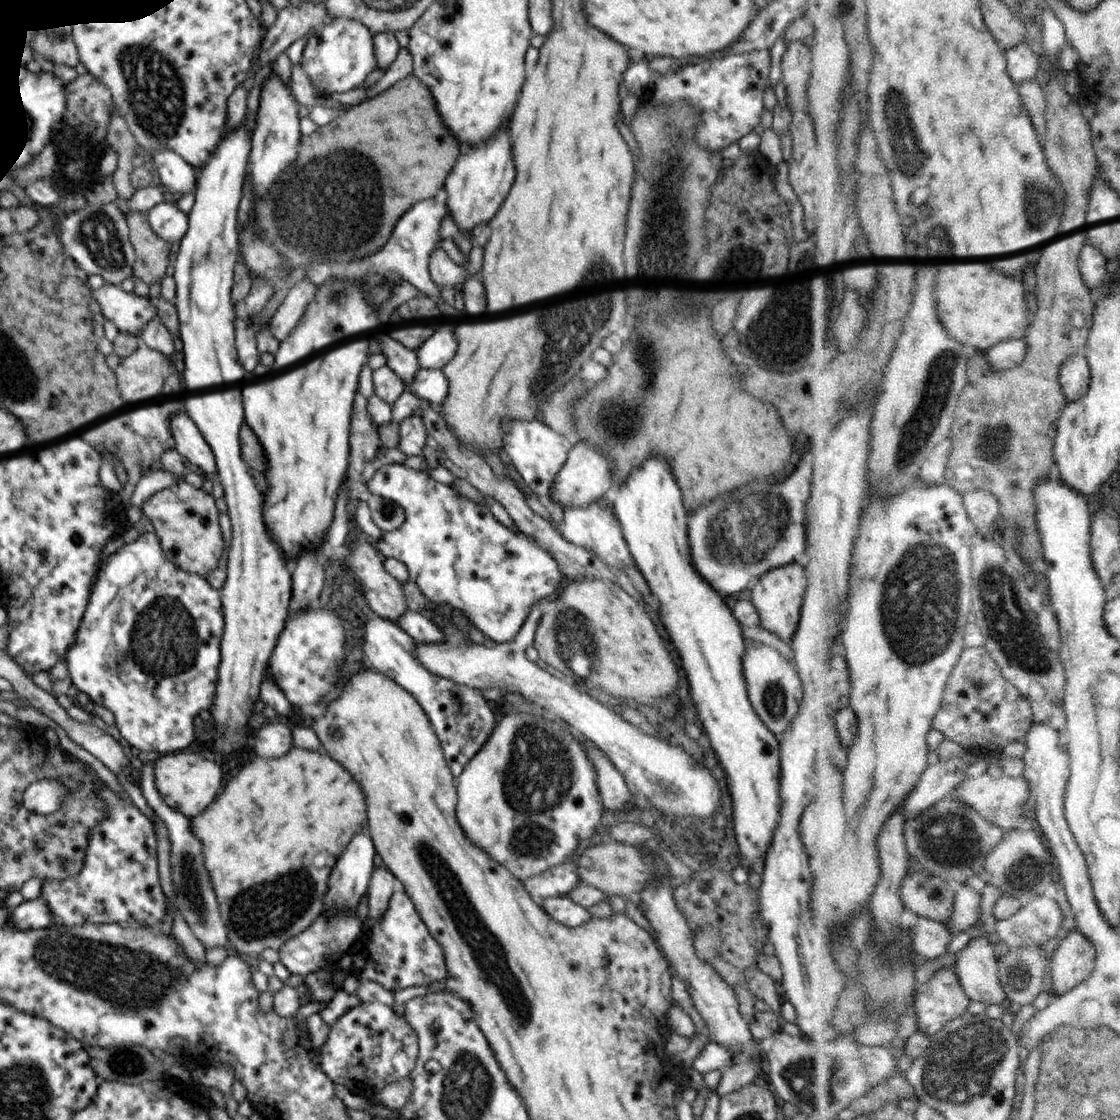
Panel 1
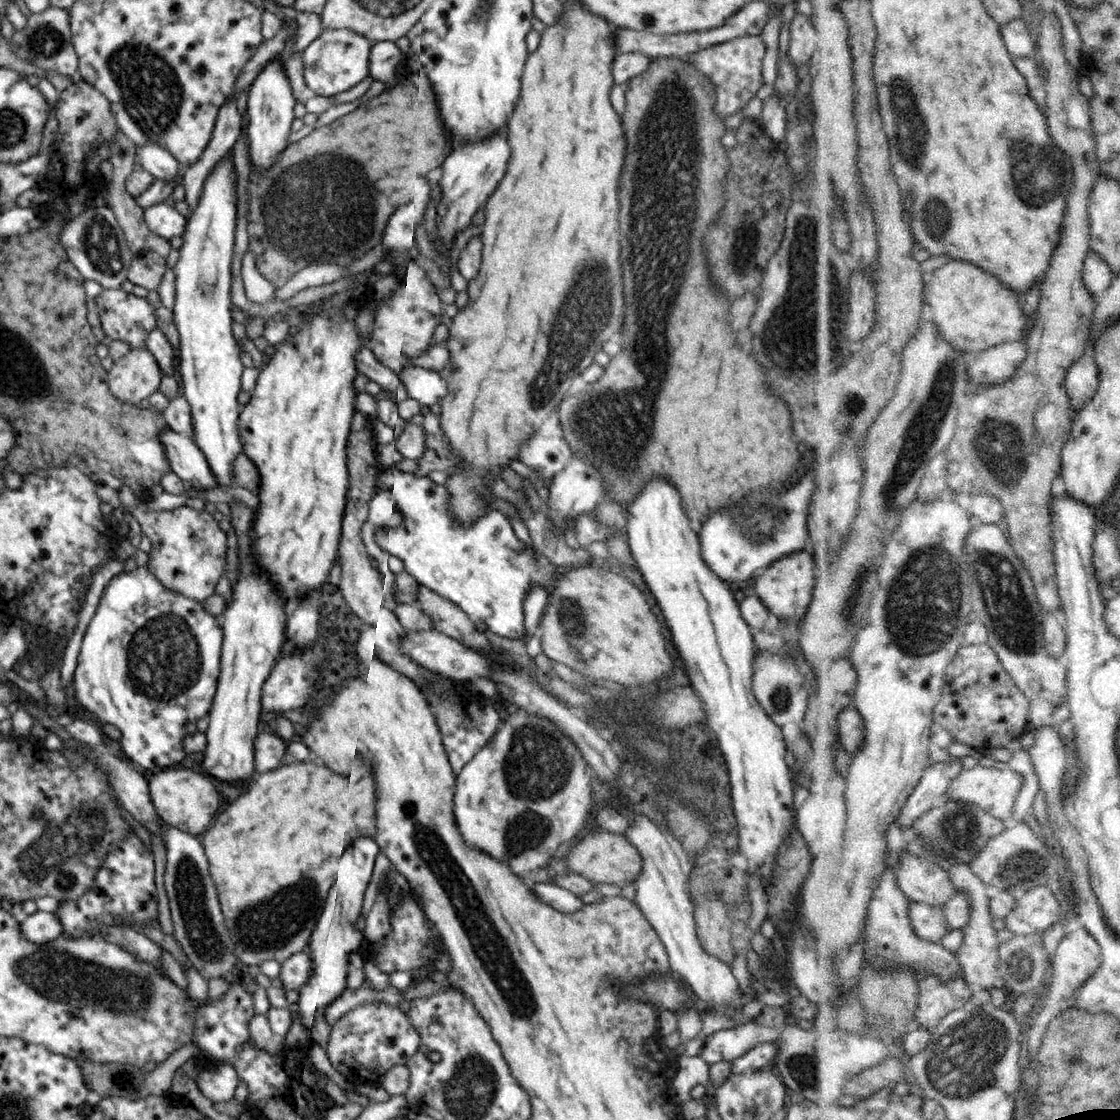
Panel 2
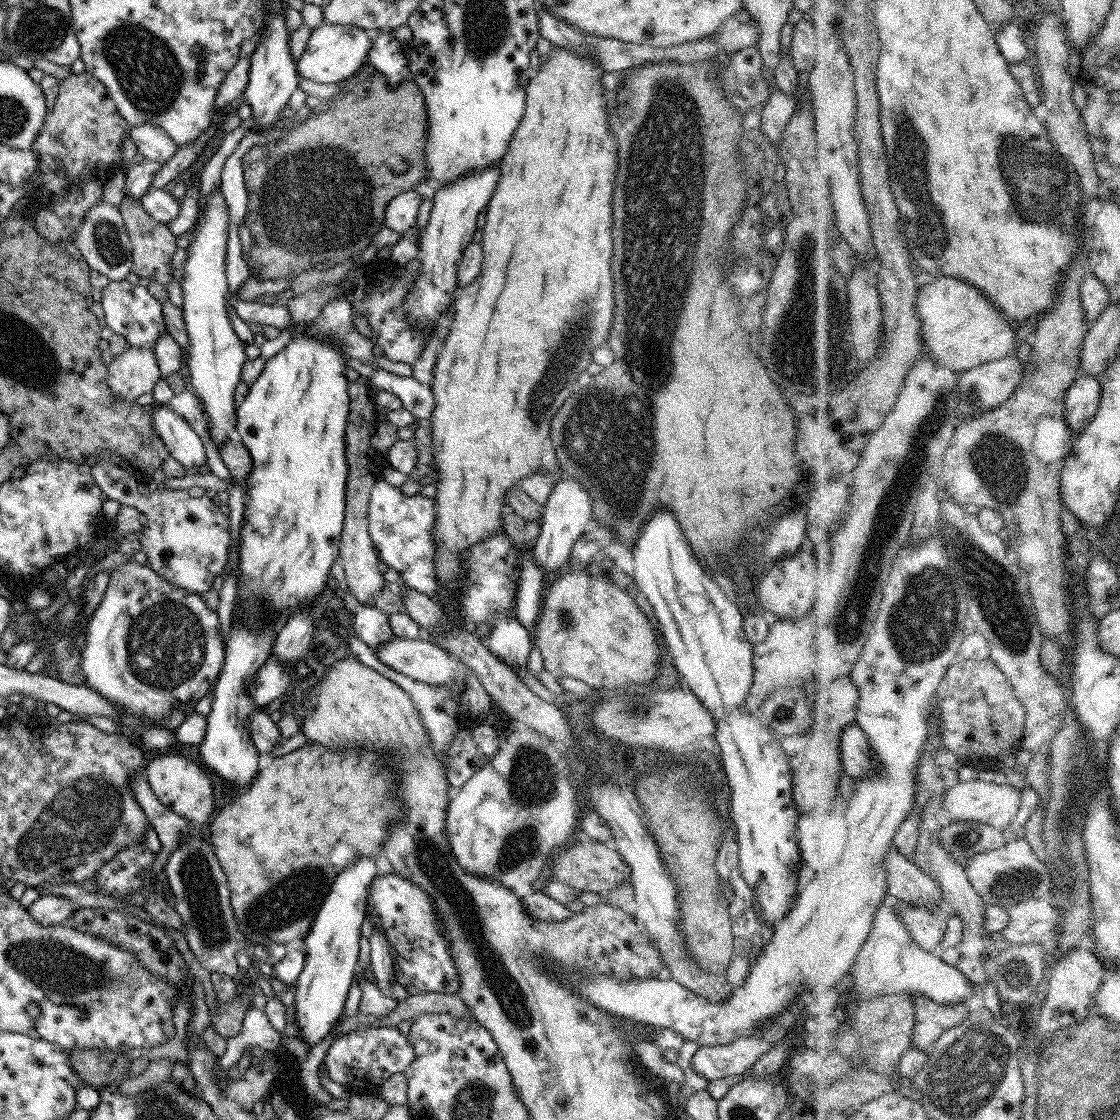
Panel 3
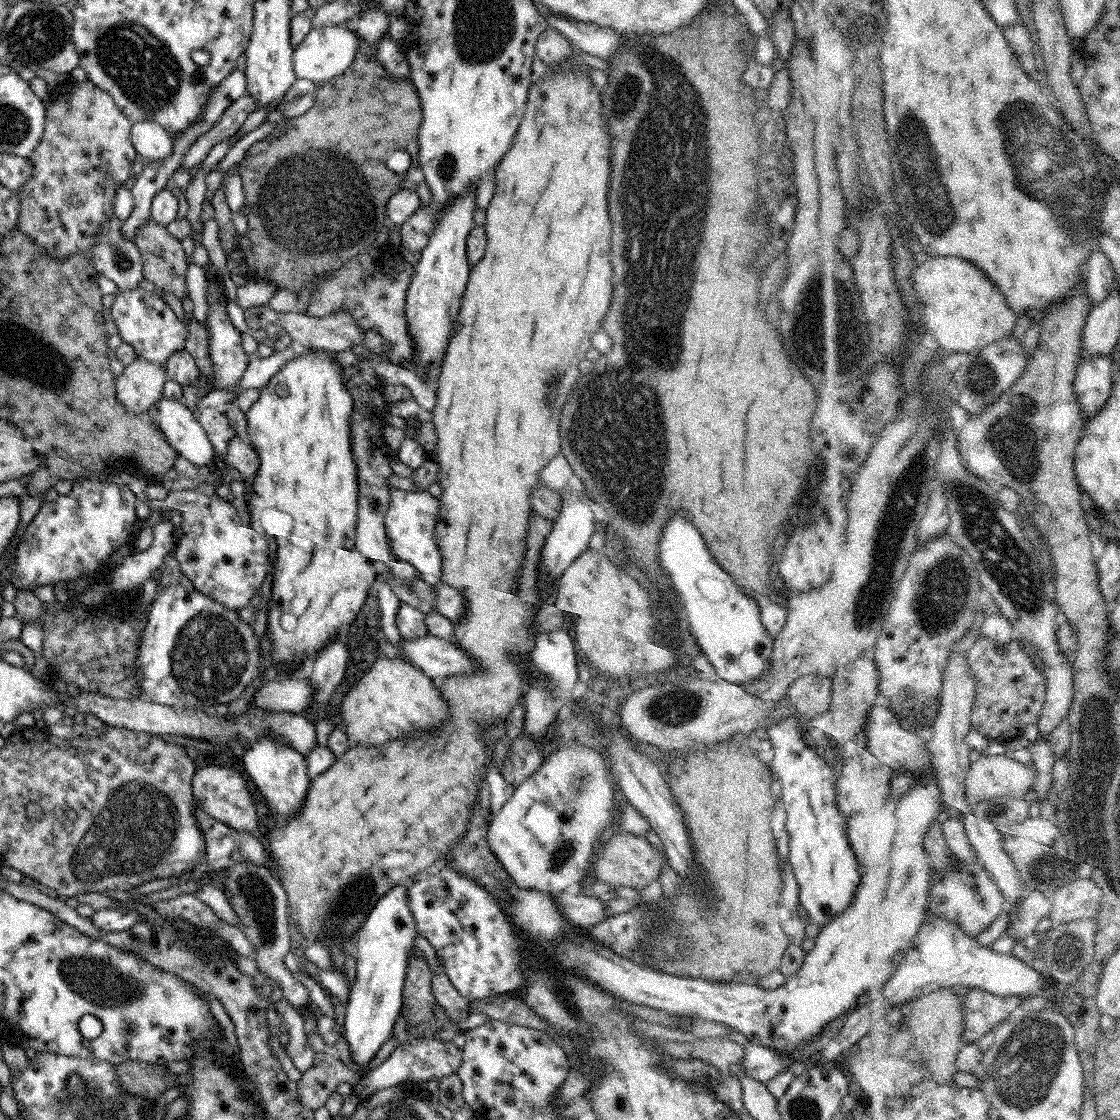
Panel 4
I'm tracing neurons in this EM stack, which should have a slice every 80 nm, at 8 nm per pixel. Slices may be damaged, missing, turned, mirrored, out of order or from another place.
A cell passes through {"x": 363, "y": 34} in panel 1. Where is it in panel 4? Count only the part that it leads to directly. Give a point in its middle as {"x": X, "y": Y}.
{"x": 327, "y": 52}

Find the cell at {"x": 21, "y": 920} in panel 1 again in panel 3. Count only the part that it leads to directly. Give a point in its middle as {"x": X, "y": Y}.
{"x": 49, "y": 910}

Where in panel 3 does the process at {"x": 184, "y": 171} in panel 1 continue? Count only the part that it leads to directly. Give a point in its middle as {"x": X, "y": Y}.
{"x": 151, "y": 141}

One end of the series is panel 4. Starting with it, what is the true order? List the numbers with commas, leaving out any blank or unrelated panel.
4, 3, 2, 1

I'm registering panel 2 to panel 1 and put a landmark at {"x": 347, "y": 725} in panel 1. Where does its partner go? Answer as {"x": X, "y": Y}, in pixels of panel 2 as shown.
{"x": 347, "y": 743}

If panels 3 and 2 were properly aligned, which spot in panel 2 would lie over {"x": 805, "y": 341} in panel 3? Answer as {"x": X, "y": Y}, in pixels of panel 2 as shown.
{"x": 806, "y": 329}

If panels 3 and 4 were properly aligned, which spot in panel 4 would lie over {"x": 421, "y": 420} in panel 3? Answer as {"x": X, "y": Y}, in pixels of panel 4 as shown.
{"x": 432, "y": 414}

